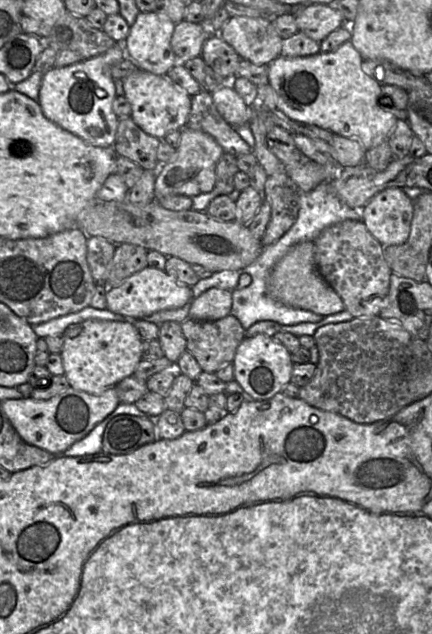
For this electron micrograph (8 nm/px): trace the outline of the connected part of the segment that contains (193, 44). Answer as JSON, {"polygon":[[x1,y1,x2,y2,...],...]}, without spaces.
{"polygon":[[187,21,175,24,171,47,179,59,179,63,199,57,206,39,211,34,212,32,206,24,196,24]]}

